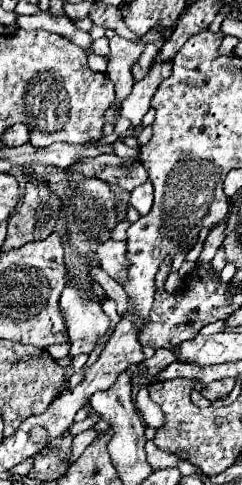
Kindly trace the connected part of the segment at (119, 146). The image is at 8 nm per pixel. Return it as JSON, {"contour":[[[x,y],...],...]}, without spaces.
{"contour":[[[120,139],[112,144],[115,154],[120,157],[131,157],[135,160],[139,160],[140,152],[134,148],[130,148],[125,145]]]}

